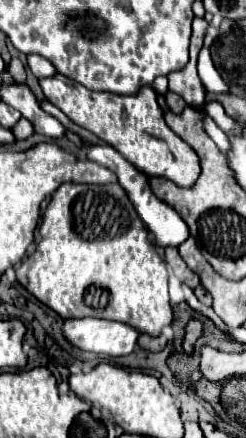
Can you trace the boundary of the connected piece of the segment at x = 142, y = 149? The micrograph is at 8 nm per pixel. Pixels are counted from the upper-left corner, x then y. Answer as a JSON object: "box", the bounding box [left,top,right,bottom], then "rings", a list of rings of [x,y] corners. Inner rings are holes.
{"box":[40,74,200,188],"rings":[[[60,74],[40,80],[40,86],[44,96],[54,106],[58,106],[74,124],[90,130],[104,144],[118,150],[148,178],[158,176],[176,182],[176,186],[180,188],[190,188],[200,176],[196,152],[166,126],[164,110],[156,102],[156,94],[150,86],[140,88],[140,92],[132,96],[112,96],[108,92],[92,92]]]}

